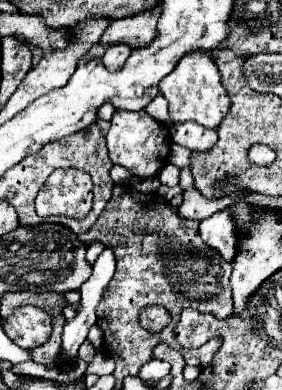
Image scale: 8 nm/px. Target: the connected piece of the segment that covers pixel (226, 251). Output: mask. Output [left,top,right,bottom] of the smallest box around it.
[199,211,237,261]

